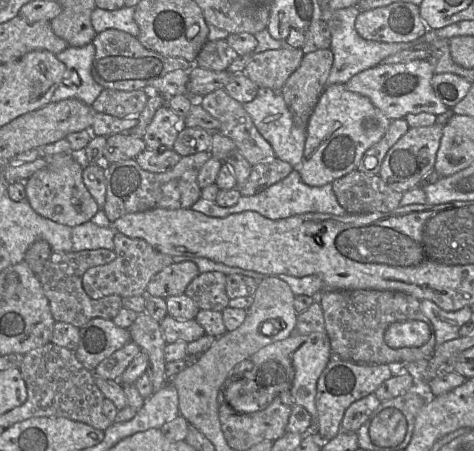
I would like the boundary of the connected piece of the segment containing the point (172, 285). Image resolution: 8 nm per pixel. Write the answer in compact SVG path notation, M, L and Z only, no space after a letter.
M193 262L172 263L152 277L145 295L165 299L184 294L189 283L199 274L200 271Z

